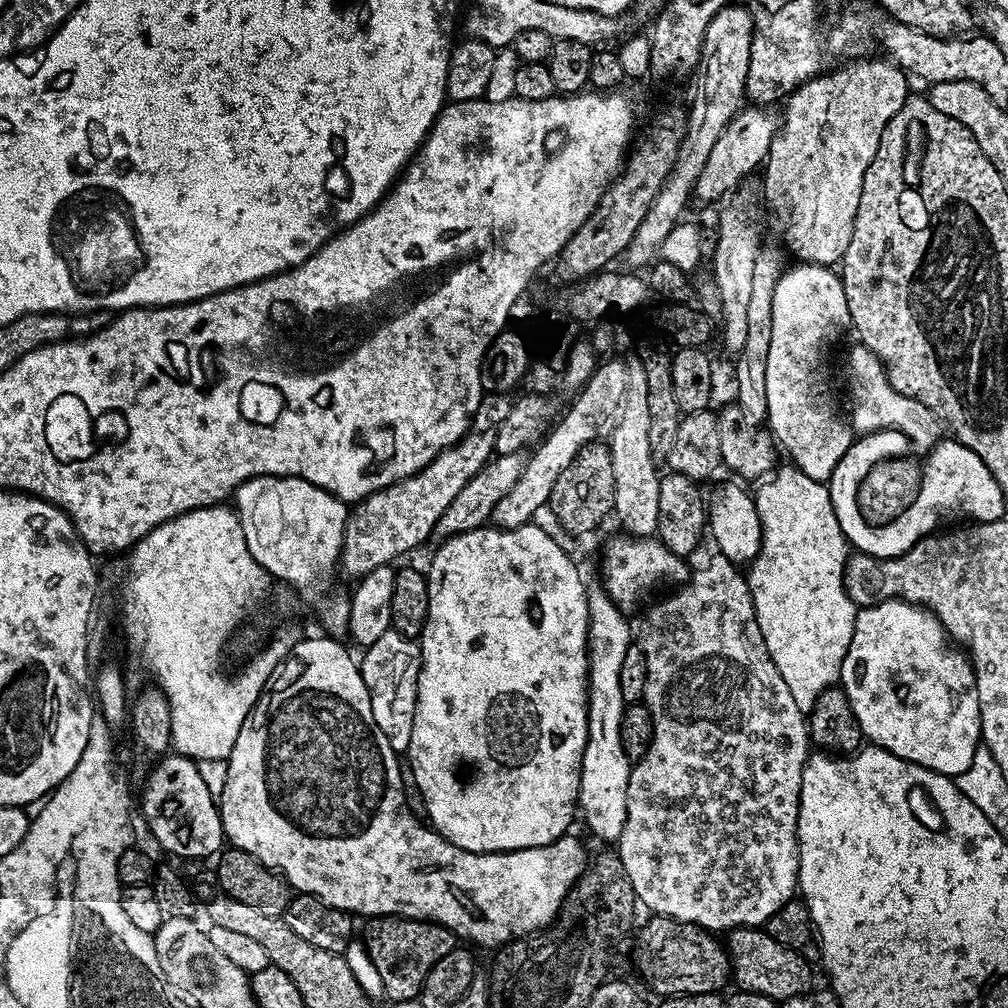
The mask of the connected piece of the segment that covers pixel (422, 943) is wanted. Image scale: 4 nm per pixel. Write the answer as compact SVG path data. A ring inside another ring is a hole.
M374 916L367 921L362 943L370 954L370 962L378 969L389 1001L415 1000L420 995L426 974L434 970L434 962L458 947L458 937L441 924L430 920L412 920L408 916Z

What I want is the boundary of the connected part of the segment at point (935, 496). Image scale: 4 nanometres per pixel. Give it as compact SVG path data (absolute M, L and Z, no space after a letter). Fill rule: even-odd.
M883 428L880 432L861 435L853 439L846 454L842 454L842 462L834 466L831 480L827 481L838 526L853 549L879 560L900 556L924 536L933 535L937 531L936 512L953 512L956 516L968 516L964 518L971 518L976 522L1005 519L1006 498L998 482L990 474L986 462L982 462L982 458L978 458L974 450L960 444L955 438L944 438L938 443L938 451L936 456L932 456L932 464L928 464L928 476L924 476L924 492L920 492L916 508L912 508L908 516L900 516L900 520L896 520L892 528L867 528L864 520L860 520L860 512L856 512L856 483L860 481L860 476L864 476L864 472L868 472L868 464L872 464L872 460L880 460L880 456L888 456L888 452L900 452L900 448L904 448L904 435L898 430Z

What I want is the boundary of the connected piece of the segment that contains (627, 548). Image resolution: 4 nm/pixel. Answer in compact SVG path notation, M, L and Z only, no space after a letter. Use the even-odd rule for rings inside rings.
M619 535L605 546L604 561L600 568L604 571L602 583L608 597L617 604L621 612L632 614L656 587L671 589L673 586L687 584L690 567L688 568L689 561L685 557L674 554L658 538Z

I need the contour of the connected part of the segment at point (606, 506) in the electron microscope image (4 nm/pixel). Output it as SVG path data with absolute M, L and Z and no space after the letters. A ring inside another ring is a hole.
M593 442L582 446L582 450L574 454L574 462L570 462L570 466L558 474L558 482L554 482L547 505L554 510L562 530L577 538L594 531L607 516L613 515L614 462L610 458L607 443Z

